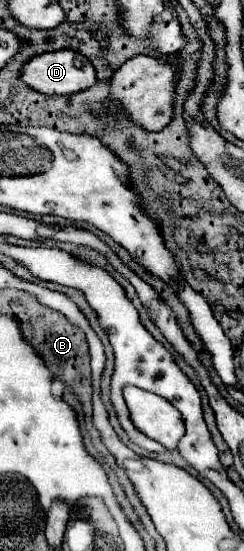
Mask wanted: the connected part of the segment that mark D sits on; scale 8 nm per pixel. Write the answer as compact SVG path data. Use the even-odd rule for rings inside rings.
M57 50L57 52L45 52L45 54L39 54L39 56L33 56L31 60L27 60L23 64L21 80L29 88L33 88L35 92L41 92L41 94L47 94L47 96L81 92L81 90L87 90L89 86L93 86L97 82L91 62L83 54L77 54L73 50ZM77 62L81 62L81 66L77 66Z

